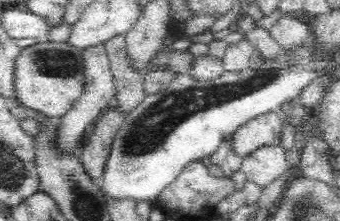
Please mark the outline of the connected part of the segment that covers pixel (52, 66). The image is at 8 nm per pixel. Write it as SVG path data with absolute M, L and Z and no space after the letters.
M48 40L22 49L16 62L16 91L23 107L60 119L72 109L85 88L85 65L82 50L67 43Z

